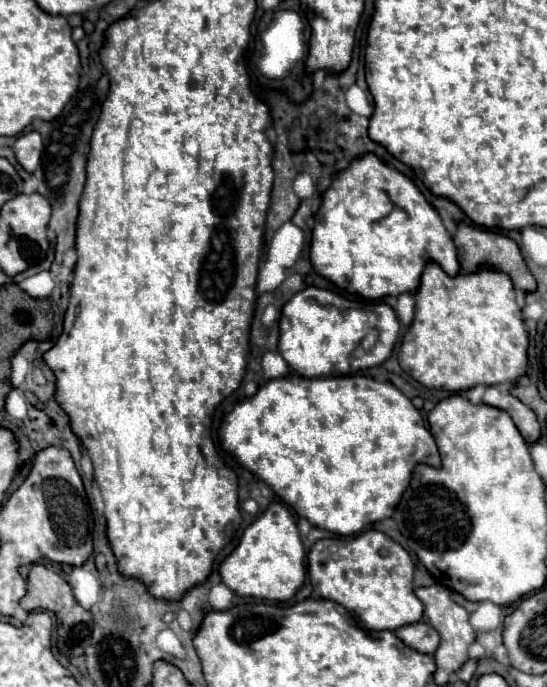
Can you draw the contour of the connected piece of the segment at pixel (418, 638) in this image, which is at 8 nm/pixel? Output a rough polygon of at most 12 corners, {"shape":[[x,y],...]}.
{"shape":[[423,621],[397,629],[395,635],[419,653],[433,655],[439,633]]}

